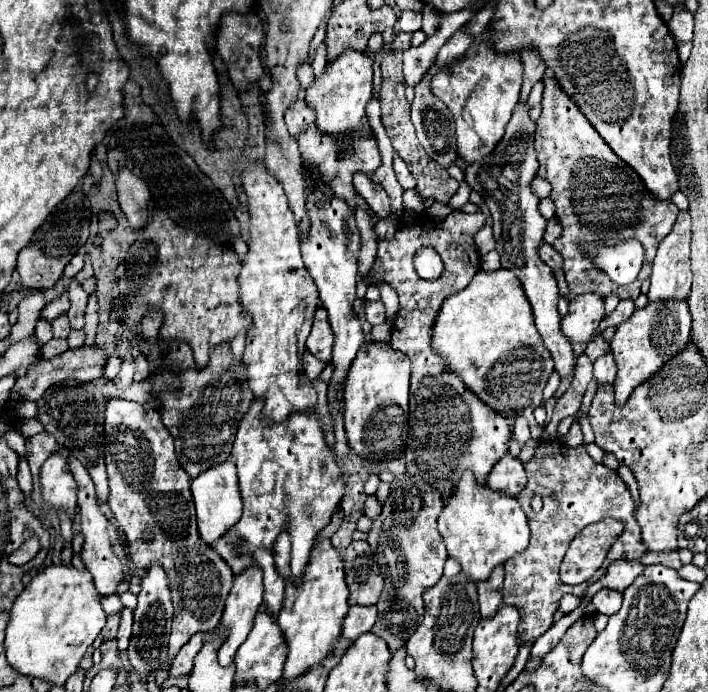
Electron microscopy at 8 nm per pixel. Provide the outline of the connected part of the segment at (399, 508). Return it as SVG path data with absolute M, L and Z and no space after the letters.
M396 475L390 485L390 495L382 507L380 517L372 523L368 543L384 575L384 591L376 605L378 621L372 631L376 635L382 635L394 653L406 645L410 635L420 625L420 619L424 615L422 595L426 589L434 587L440 581L448 553L436 529L438 515L444 509L440 493L424 483L424 479L412 475Z

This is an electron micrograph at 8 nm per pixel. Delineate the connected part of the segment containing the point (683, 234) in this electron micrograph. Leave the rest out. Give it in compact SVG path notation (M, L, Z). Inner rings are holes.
M680 211L678 219L674 223L674 229L660 241L658 253L652 263L652 275L650 275L650 291L648 301L660 301L660 299L686 299L692 285L692 273L690 273L690 215L688 211Z

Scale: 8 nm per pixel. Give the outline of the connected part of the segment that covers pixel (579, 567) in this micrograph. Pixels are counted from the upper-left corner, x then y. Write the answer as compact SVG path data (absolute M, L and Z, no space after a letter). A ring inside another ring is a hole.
M608 518L586 525L570 543L562 565L560 579L564 583L582 583L603 564L617 537L622 533L620 521Z

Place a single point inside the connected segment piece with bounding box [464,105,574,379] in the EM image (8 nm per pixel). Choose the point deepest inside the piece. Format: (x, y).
(503, 177)

